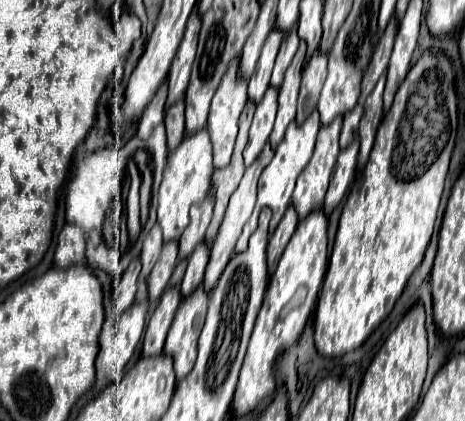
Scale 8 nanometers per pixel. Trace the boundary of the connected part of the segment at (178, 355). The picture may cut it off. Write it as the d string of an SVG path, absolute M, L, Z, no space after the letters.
M198 287L194 295L182 299L182 307L178 307L178 315L174 317L174 327L170 327L170 335L166 337L166 355L174 359L176 379L184 379L194 367L198 335L204 325L208 307L208 293L204 287Z

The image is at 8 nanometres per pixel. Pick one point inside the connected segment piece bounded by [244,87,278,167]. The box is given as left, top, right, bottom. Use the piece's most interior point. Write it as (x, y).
(263, 120)

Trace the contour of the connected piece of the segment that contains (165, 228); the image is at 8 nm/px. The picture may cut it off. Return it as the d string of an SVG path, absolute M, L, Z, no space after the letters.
M206 129L188 135L168 157L168 163L164 167L164 177L158 189L158 225L162 227L164 241L172 241L182 235L184 227L188 225L190 207L198 205L206 197L206 191L210 189L212 173L214 173L212 143Z

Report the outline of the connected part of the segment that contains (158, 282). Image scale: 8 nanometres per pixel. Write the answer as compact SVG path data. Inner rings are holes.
M178 241L164 243L162 255L158 257L158 263L154 265L154 271L150 273L150 279L148 279L150 301L156 301L162 295L162 291L166 289L168 279L174 271L174 265L176 265L176 257L178 257Z

